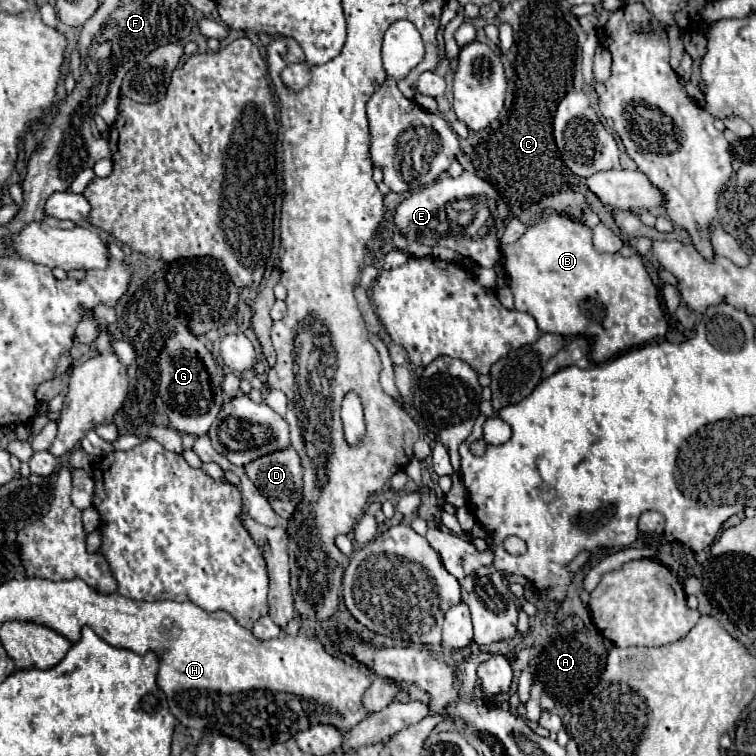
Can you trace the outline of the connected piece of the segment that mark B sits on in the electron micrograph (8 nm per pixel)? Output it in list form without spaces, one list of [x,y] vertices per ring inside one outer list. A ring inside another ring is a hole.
[[[548,213],[546,219],[530,225],[514,245],[502,245],[500,249],[504,257],[504,269],[510,277],[510,289],[514,293],[516,309],[530,313],[544,333],[560,333],[564,337],[590,337],[592,359],[596,363],[604,363],[632,347],[666,335],[668,321],[658,301],[658,289],[646,273],[642,259],[638,255],[622,257],[620,253],[610,255],[594,251],[592,231],[586,229],[580,221],[574,221],[562,213]]]

